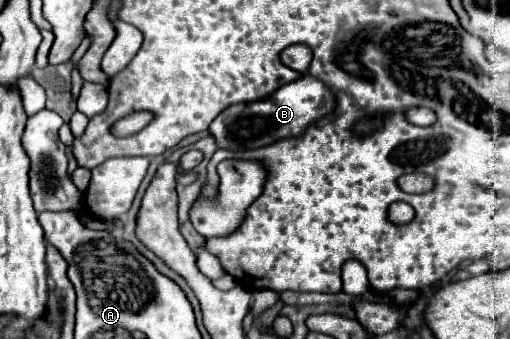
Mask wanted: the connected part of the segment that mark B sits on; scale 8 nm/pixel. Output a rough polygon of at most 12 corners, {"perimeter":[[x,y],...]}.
{"perimeter":[[305,44],[281,52],[301,72],[265,100],[227,106],[209,126],[219,148],[299,136],[333,110],[307,74]]}

